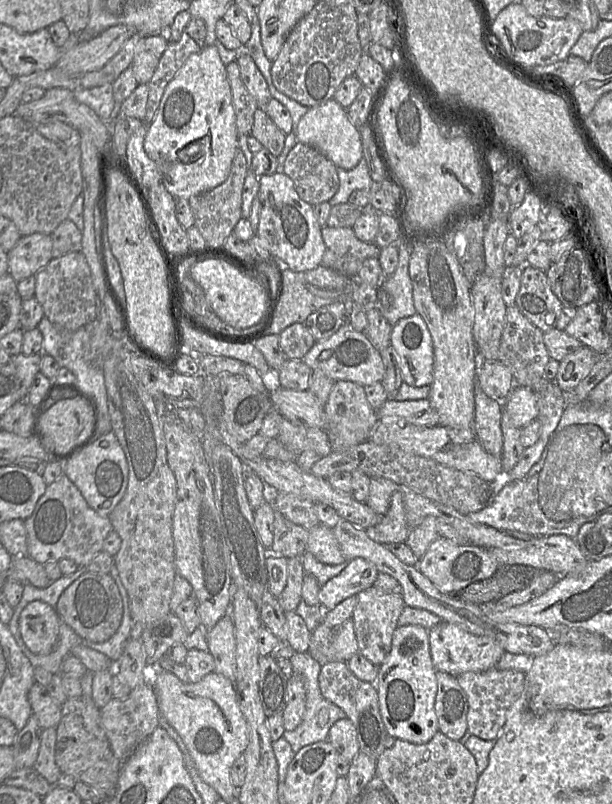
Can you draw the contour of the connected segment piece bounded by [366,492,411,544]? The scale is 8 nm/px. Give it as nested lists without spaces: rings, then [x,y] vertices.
[[[395,492],[390,499],[386,514],[381,516],[379,523],[366,530],[368,536],[381,544],[406,542],[410,527],[406,523],[403,494]]]

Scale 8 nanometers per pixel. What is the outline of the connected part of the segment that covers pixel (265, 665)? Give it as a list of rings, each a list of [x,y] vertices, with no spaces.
[[[260,655],[259,660],[259,697],[267,717],[282,715],[287,705],[288,680],[279,668],[273,655]]]

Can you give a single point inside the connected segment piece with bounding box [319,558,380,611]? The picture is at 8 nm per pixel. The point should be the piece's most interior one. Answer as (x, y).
(360, 574)

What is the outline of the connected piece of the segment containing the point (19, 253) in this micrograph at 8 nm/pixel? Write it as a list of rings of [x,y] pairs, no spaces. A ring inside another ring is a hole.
[[[34,233],[22,236],[8,251],[8,273],[19,282],[35,276],[53,258],[50,234]]]

